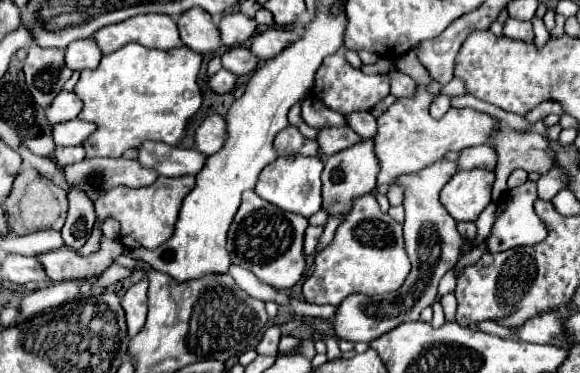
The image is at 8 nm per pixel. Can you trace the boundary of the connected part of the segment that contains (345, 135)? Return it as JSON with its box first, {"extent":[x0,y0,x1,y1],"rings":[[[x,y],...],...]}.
{"extent":[318,128,362,156],"rings":[[[322,128],[318,134],[318,144],[320,150],[324,150],[326,156],[338,154],[342,150],[346,150],[346,146],[354,146],[358,144],[362,138],[356,136],[356,132],[352,128]]]}

